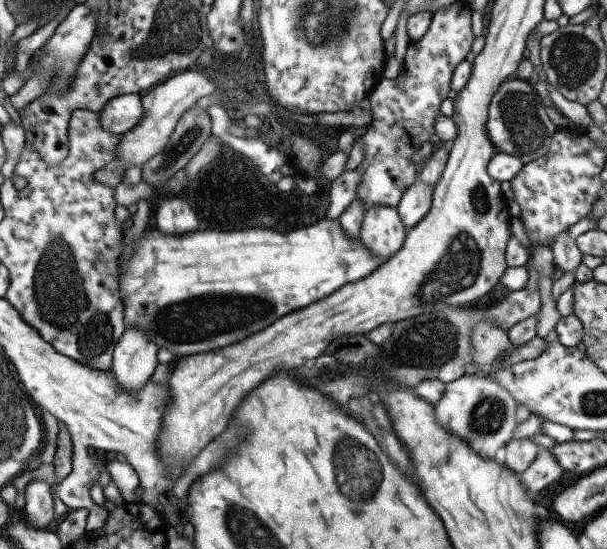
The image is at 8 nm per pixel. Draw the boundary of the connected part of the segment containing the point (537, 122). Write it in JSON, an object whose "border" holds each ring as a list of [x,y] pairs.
{"border":[[[509,77],[498,86],[492,94],[487,108],[487,121],[484,129],[489,136],[490,143],[494,145],[497,153],[506,153],[512,157],[520,157],[523,164],[542,157],[554,132],[558,131],[546,116],[541,98],[535,89],[527,84],[526,80]]]}

